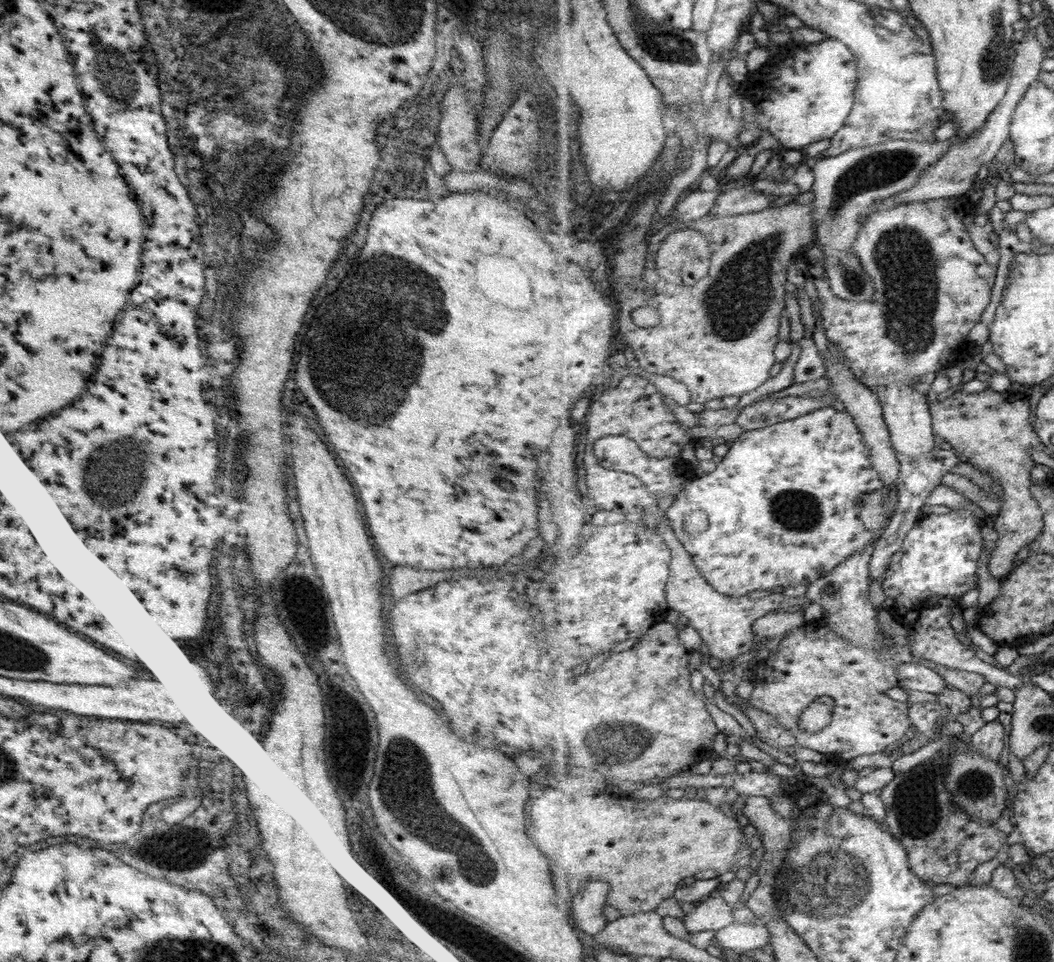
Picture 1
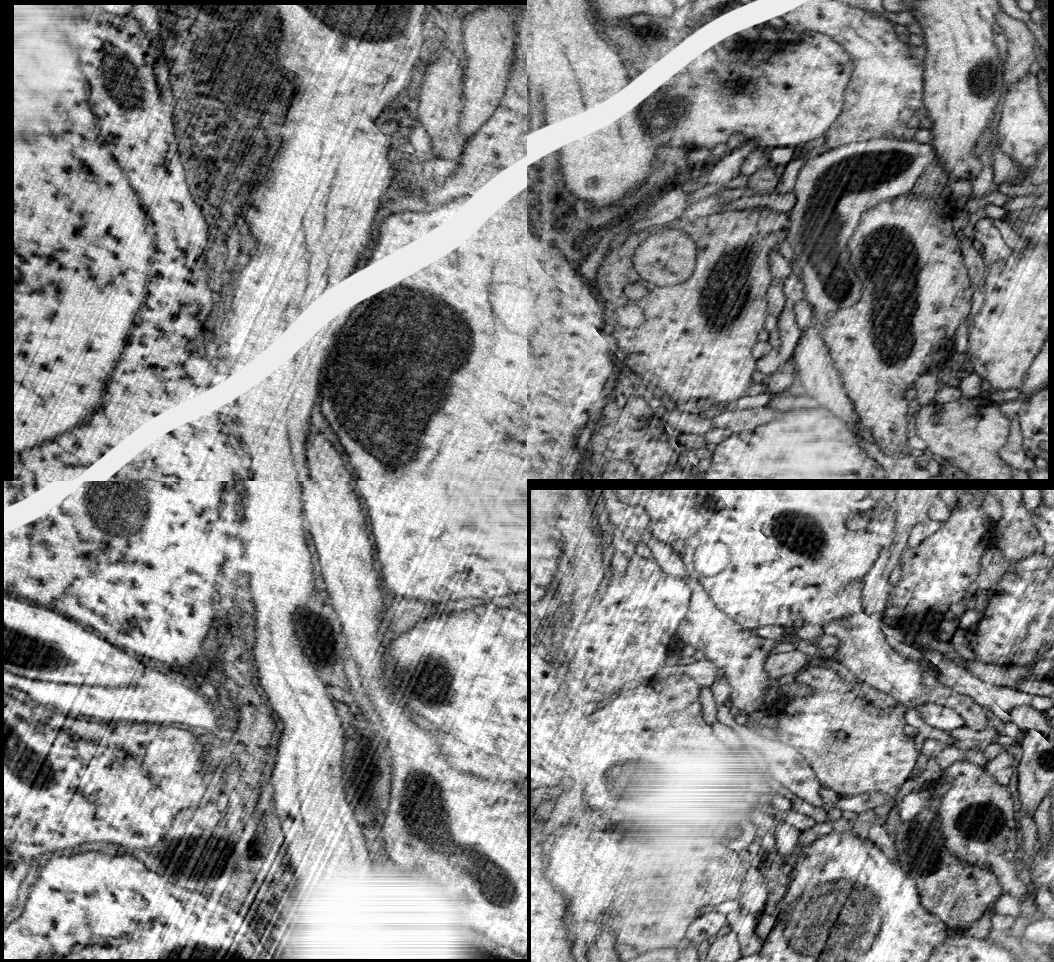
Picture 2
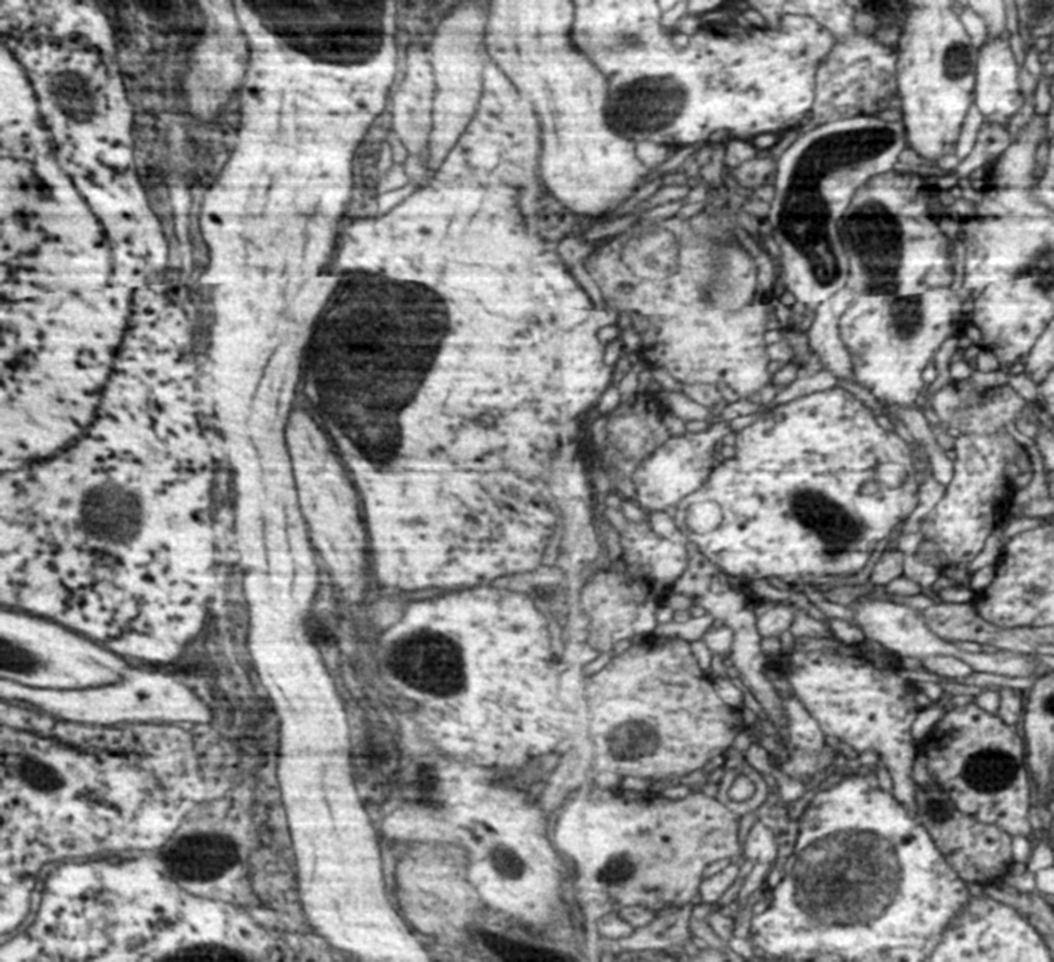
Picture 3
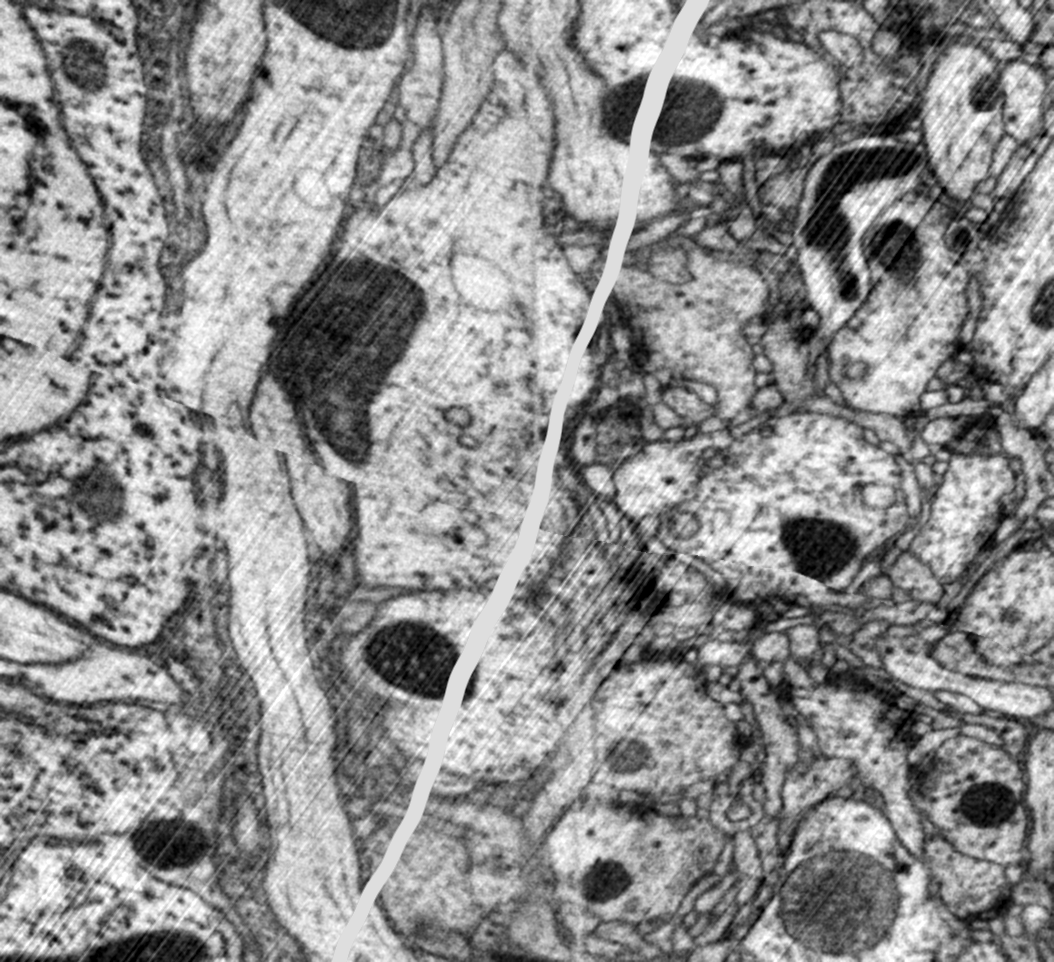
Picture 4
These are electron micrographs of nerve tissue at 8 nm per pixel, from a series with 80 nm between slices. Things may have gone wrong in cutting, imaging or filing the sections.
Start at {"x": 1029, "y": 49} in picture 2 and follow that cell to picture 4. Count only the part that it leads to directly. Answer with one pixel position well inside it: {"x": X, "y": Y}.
{"x": 1016, "y": 22}

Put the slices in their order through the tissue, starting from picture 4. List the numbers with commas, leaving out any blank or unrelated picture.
4, 3, 2, 1

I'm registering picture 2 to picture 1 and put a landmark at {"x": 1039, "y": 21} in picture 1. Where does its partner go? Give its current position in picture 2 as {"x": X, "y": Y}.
{"x": 1028, "y": 24}

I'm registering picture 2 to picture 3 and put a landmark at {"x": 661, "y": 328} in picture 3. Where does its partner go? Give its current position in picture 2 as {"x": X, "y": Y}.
{"x": 647, "y": 333}

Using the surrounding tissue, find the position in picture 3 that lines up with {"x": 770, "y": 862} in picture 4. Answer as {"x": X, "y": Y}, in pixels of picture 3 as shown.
{"x": 777, "y": 840}

